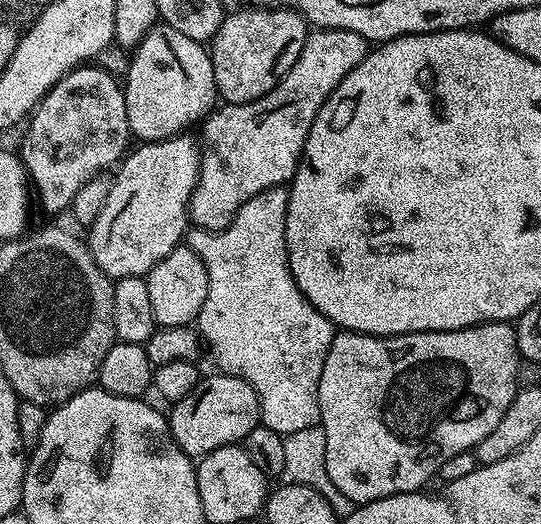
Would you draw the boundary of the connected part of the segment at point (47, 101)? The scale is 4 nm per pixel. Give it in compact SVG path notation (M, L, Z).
M84 64L61 79L44 98L39 101L30 115L31 123L27 126L27 136L23 140L21 157L27 168L33 188L39 192L39 198L49 213L58 210L66 211L70 207L73 196L77 196L77 188L85 184L96 174L106 171L106 166L114 167L128 153L127 138L132 137L125 112L125 96L123 86L107 70L95 66L99 64Z

